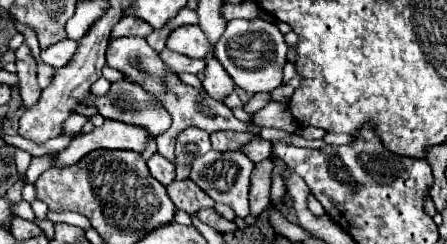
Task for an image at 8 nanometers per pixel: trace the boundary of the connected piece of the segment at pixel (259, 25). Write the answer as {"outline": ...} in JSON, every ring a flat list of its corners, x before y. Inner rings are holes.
{"outline":[[262,18,254,20,230,20,224,36,216,44,216,58,232,76,234,84,246,92,270,92,282,84,282,70,288,62,290,46,284,40,284,34,276,24,264,22]]}

